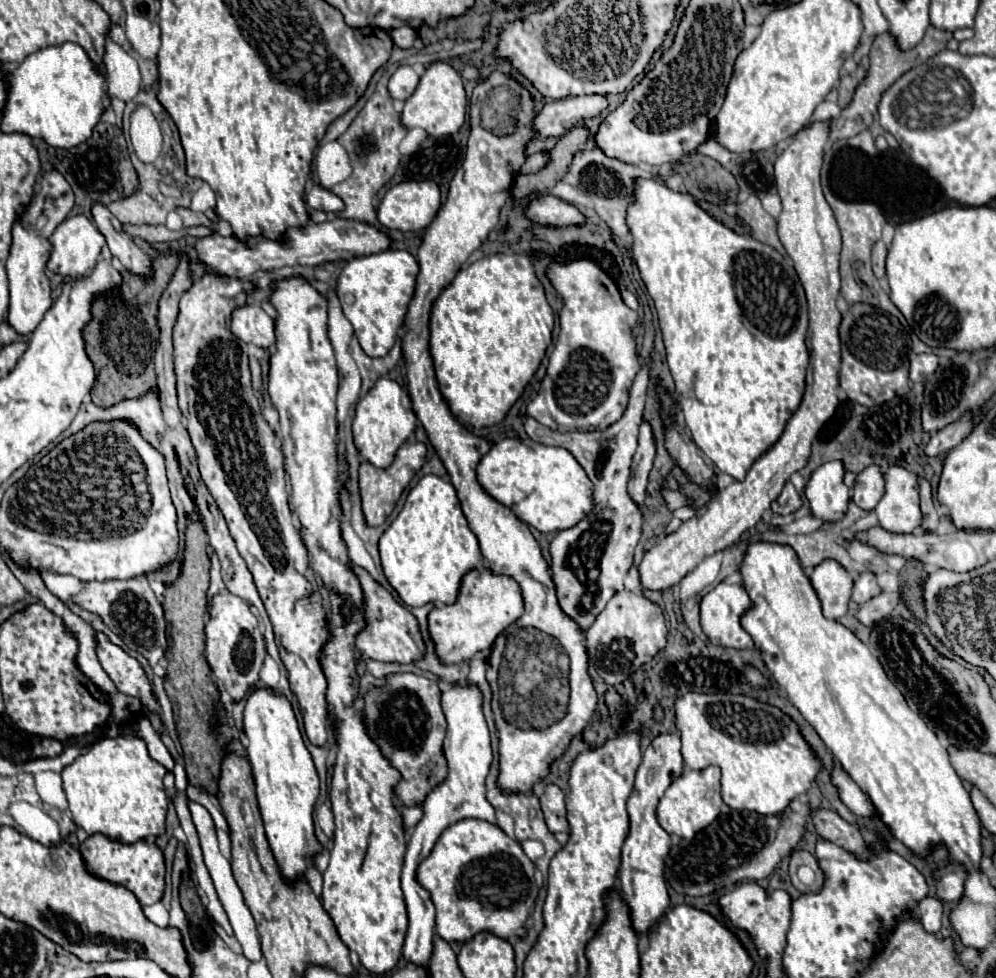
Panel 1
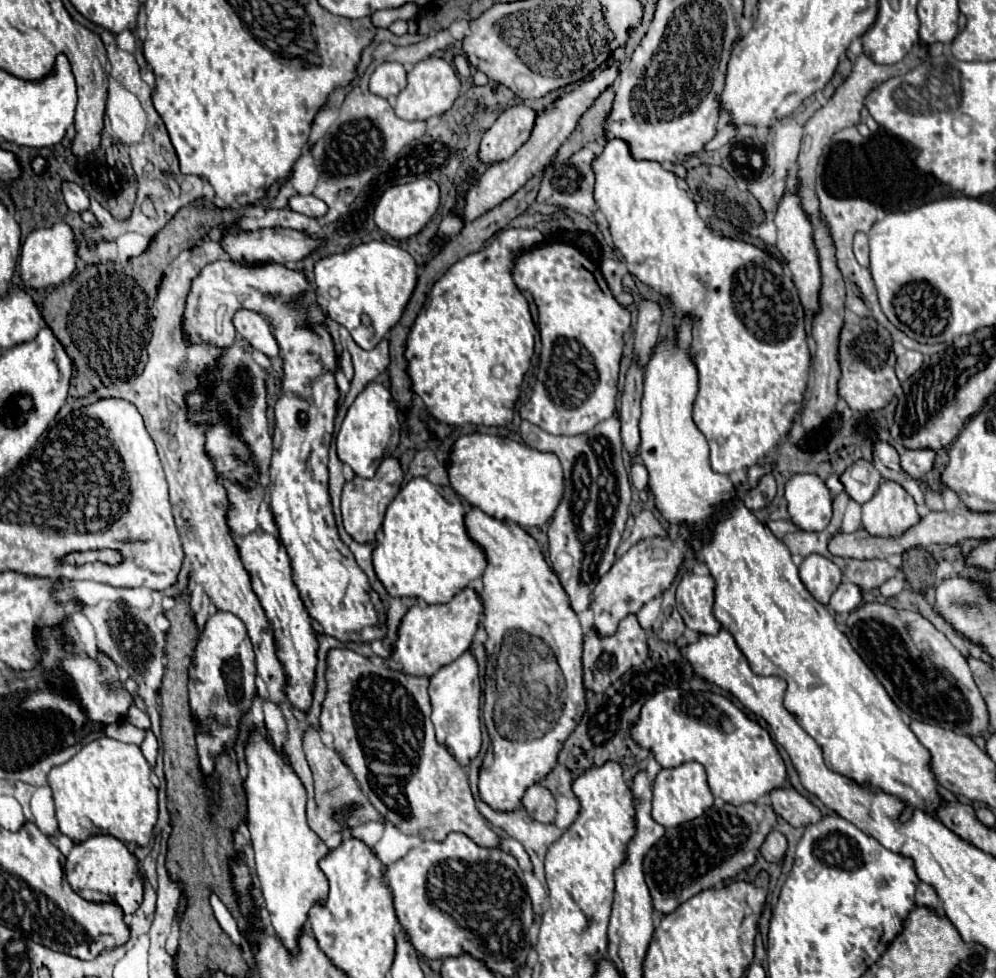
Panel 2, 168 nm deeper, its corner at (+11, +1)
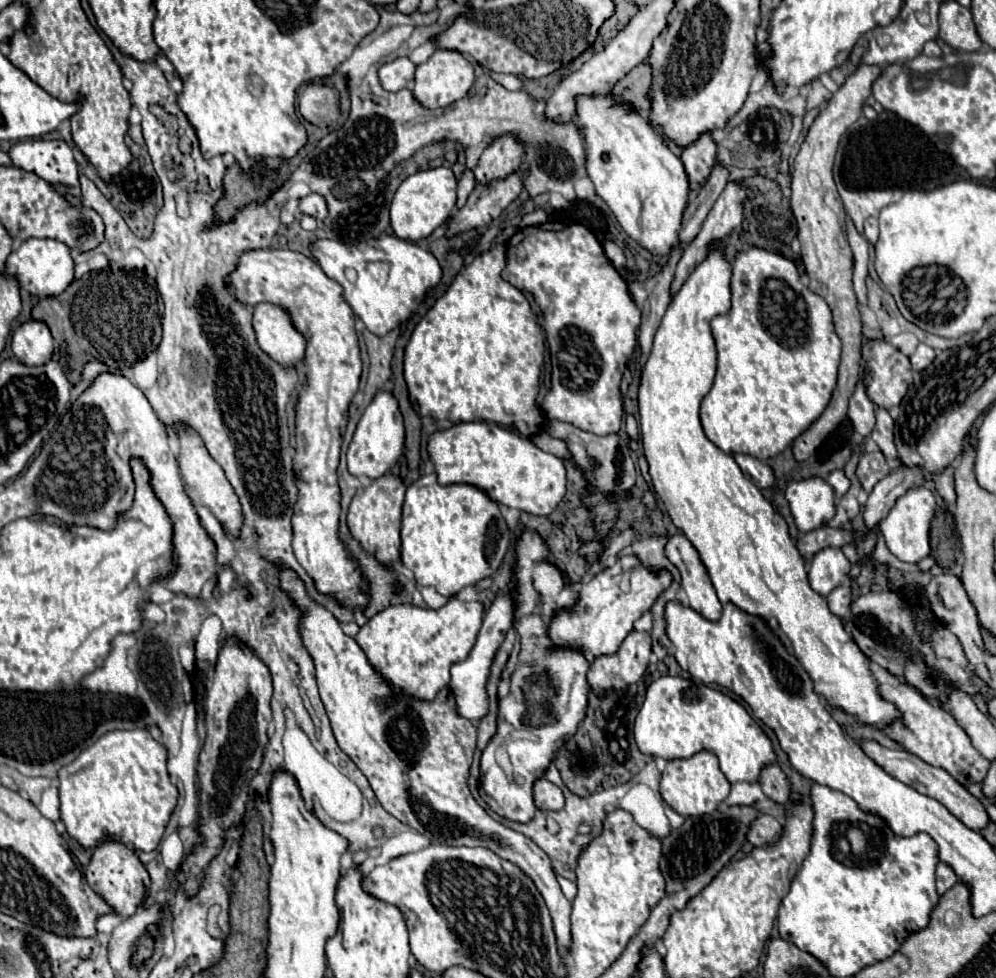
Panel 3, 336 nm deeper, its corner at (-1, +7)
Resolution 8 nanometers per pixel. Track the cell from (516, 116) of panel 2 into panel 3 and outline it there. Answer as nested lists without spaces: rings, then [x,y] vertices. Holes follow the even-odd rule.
[[[497,137],[481,155],[477,167],[475,167],[475,179],[479,183],[487,183],[491,179],[501,179],[513,173],[523,163],[523,141],[519,137]]]

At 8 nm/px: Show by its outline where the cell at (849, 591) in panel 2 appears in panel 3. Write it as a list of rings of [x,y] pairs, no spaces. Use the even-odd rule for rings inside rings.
[[[849,583],[839,585],[839,587],[833,589],[831,595],[827,597],[829,609],[831,609],[835,615],[839,615],[839,617],[847,617],[847,615],[849,615],[851,601],[853,601],[853,595],[851,595],[851,585],[849,585]]]

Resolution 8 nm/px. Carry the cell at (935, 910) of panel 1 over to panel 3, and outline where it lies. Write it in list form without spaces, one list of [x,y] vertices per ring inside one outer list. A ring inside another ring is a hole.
[[[945,863],[937,865],[937,893],[939,895],[943,895],[947,889],[951,889],[957,881],[959,879],[955,877],[955,873],[953,873],[953,869],[949,865],[945,865]]]

